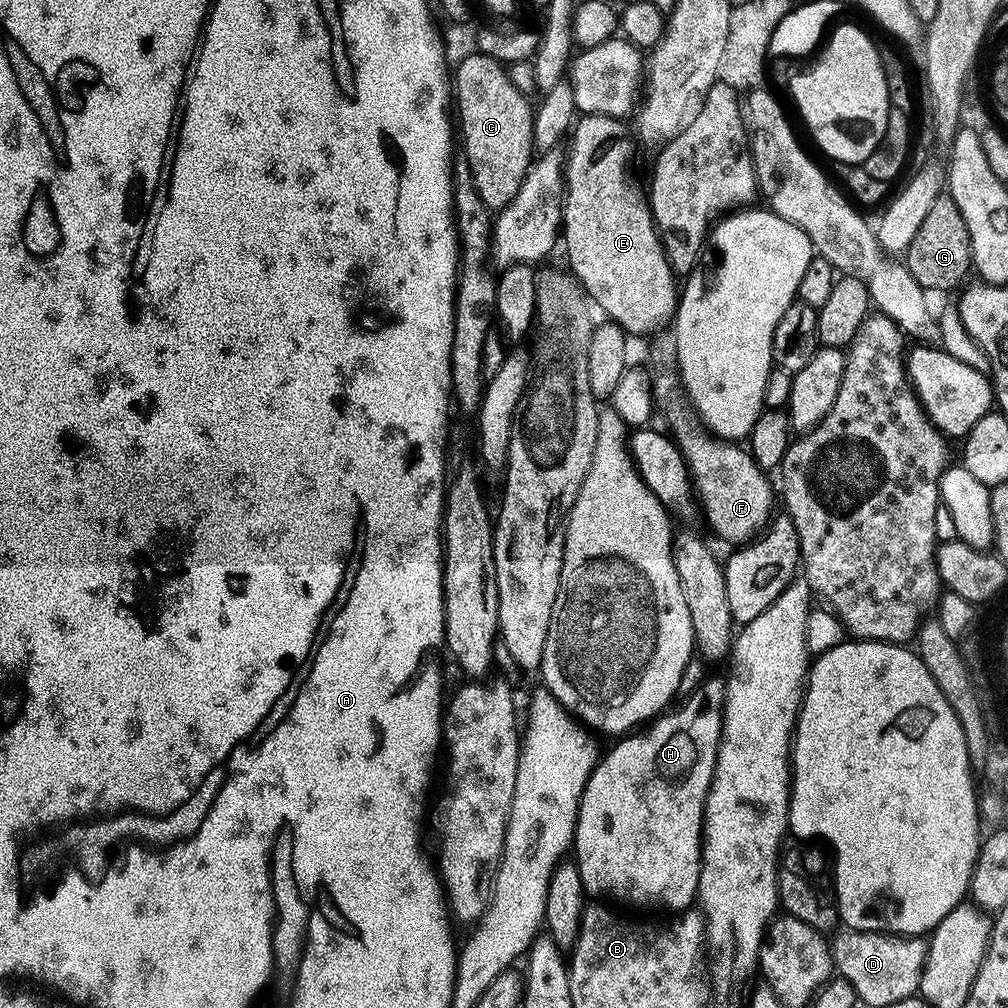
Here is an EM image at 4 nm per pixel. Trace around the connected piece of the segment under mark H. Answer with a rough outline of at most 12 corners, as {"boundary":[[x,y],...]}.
{"boundary":[[723,679],[617,739],[580,799],[589,897],[697,903]]}

